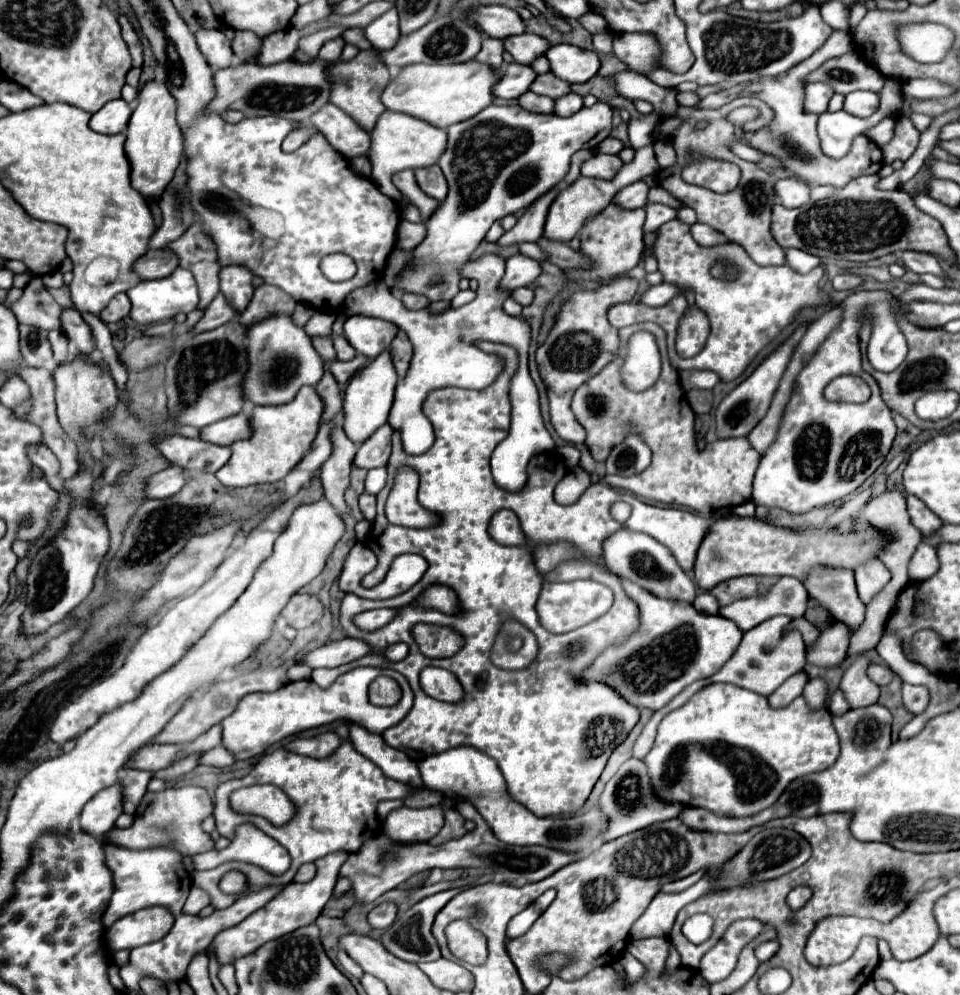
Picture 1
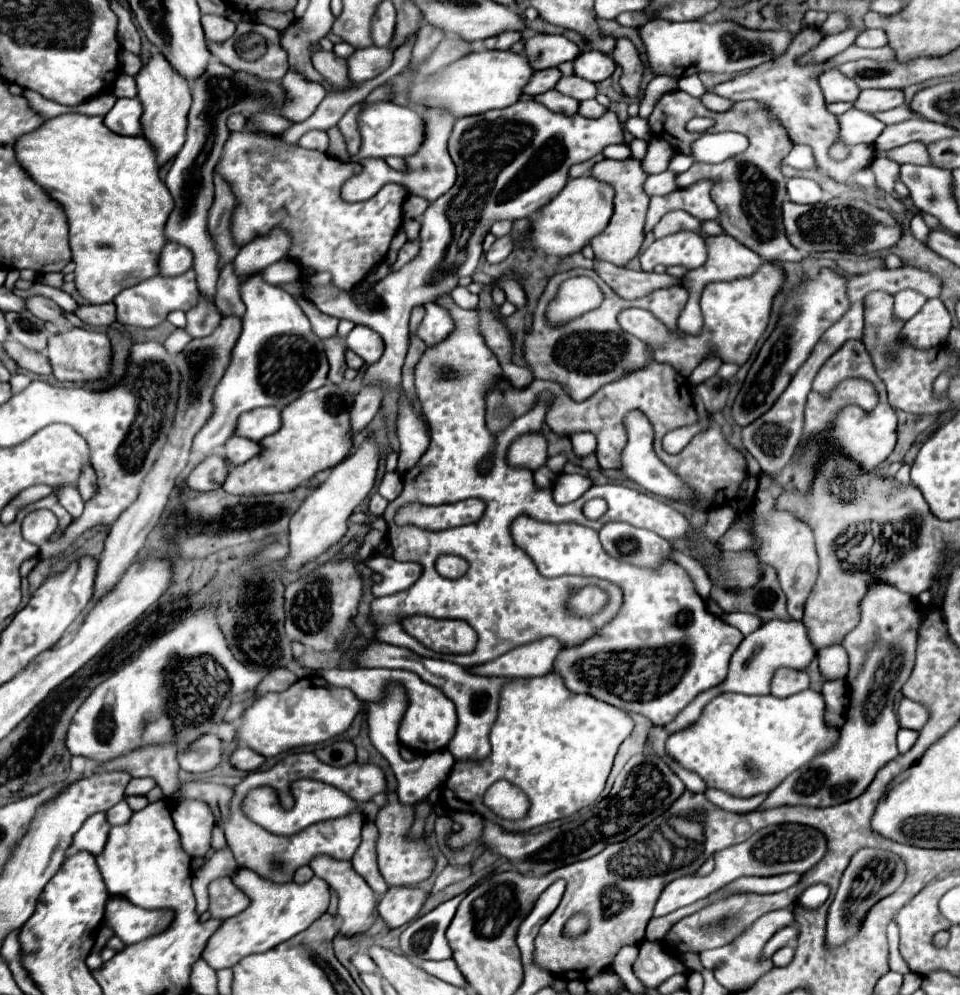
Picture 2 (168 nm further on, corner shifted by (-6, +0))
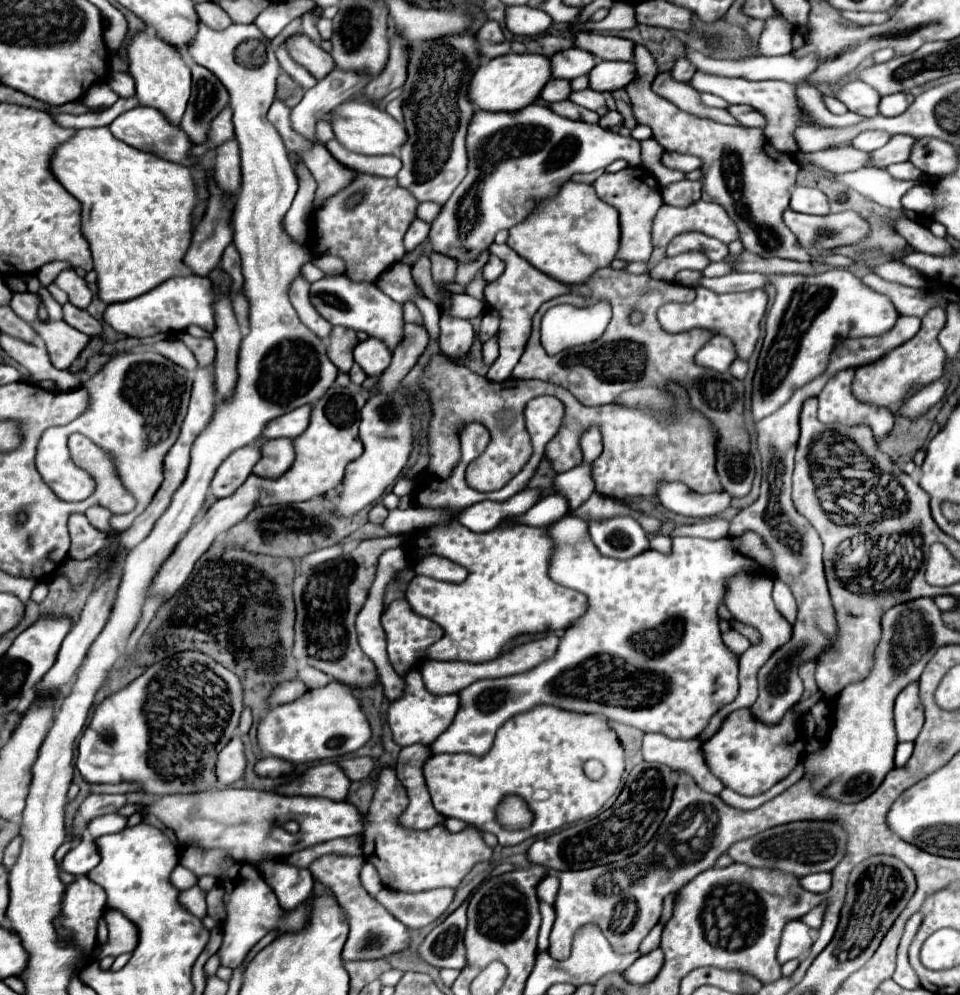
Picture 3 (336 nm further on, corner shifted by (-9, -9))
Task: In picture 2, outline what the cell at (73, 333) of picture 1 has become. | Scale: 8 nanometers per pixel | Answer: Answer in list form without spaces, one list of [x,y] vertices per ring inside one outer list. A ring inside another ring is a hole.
[[[35,296],[35,298],[27,298],[27,308],[41,320],[45,322],[55,322],[63,328],[69,328],[69,322],[63,314],[63,308],[57,306],[53,300],[49,298],[41,298],[41,296]]]

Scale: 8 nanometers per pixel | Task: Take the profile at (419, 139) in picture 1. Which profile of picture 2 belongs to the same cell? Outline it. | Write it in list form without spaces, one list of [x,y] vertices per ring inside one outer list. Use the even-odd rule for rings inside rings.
[[[379,102],[379,104],[363,104],[363,112],[359,116],[359,130],[363,138],[361,152],[353,158],[409,158],[413,156],[423,140],[425,140],[425,120],[417,110],[411,110],[409,106],[401,106],[395,102]]]

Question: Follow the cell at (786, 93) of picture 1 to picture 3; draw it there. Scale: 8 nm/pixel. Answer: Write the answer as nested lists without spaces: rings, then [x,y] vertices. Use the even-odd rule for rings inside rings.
[[[696,71],[692,75],[690,85],[700,93],[718,95],[732,105],[734,103],[746,103],[746,105],[752,105],[754,109],[762,111],[762,115],[766,115],[766,121],[768,121],[768,127],[764,131],[766,139],[782,153],[794,155],[798,151],[798,145],[794,145],[794,139],[790,137],[790,133],[794,133],[794,129],[798,125],[802,125],[802,121],[798,121],[798,105],[794,105],[794,101],[796,101],[794,85],[784,83],[784,81],[748,81],[748,79],[740,79],[740,77],[708,75],[708,73],[702,73],[702,71]]]

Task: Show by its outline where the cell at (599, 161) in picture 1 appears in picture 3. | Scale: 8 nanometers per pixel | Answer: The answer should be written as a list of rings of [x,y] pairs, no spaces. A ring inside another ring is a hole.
[[[626,167],[618,173],[604,173],[594,181],[594,189],[598,197],[612,207],[618,209],[620,213],[620,229],[622,229],[622,239],[620,239],[620,251],[618,259],[624,261],[648,261],[652,253],[652,221],[656,217],[656,211],[662,205],[662,195],[660,195],[660,185],[656,177],[644,169],[644,167]]]

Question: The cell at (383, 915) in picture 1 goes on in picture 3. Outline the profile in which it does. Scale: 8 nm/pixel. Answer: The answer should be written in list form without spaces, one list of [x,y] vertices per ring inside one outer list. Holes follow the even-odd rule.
[[[384,887],[374,899],[408,929],[420,929],[434,923],[448,909],[452,897],[454,889],[450,887],[438,887],[420,893],[402,893]]]

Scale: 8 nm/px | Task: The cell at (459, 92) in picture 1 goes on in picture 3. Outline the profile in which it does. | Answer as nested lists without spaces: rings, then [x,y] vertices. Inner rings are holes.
[[[508,53],[502,57],[494,57],[478,67],[470,81],[470,101],[476,109],[490,111],[518,111],[522,107],[532,105],[544,85],[552,79],[552,63],[546,55],[536,53]]]

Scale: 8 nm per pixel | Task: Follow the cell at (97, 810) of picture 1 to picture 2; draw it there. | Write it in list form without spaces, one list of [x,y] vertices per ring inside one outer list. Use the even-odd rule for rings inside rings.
[[[95,812],[95,816],[89,816],[81,830],[75,834],[71,848],[73,850],[87,850],[91,854],[99,854],[107,842],[111,824],[107,822],[107,812]]]

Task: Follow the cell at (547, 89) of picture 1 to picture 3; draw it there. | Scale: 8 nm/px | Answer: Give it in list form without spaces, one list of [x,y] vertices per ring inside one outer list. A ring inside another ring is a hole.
[[[594,89],[574,91],[574,93],[570,95],[570,99],[572,99],[574,103],[578,103],[578,105],[582,105],[582,107],[590,109],[590,111],[598,111],[600,107],[604,107],[604,105],[606,105],[604,95],[602,95],[602,93],[598,93],[598,91],[594,91]]]

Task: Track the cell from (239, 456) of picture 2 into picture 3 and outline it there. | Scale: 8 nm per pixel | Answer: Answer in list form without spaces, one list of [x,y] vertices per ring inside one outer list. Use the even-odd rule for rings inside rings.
[[[268,439],[266,449],[262,449],[262,461],[258,461],[256,475],[264,479],[282,477],[294,463],[294,439]]]

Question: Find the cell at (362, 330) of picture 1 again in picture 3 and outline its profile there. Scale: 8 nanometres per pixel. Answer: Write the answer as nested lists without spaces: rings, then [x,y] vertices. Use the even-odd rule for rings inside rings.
[[[368,337],[366,341],[360,341],[354,349],[354,361],[370,377],[384,373],[386,367],[390,365],[390,359],[392,359],[392,351],[388,349],[388,345],[384,341],[380,341],[376,337]]]

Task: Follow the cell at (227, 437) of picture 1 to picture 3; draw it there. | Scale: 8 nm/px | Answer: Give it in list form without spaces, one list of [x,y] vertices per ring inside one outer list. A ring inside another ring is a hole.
[[[302,405],[300,409],[286,413],[286,417],[278,417],[278,421],[270,421],[270,425],[266,425],[266,429],[262,431],[262,437],[274,439],[274,437],[302,435],[310,425],[310,411],[312,411],[312,405]]]

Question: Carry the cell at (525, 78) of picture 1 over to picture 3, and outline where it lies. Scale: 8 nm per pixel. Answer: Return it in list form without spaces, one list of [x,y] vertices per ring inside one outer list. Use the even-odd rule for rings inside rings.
[[[552,79],[546,89],[542,91],[542,99],[548,101],[548,103],[556,103],[556,101],[566,101],[572,93],[572,87],[570,87],[570,81],[566,79]]]

